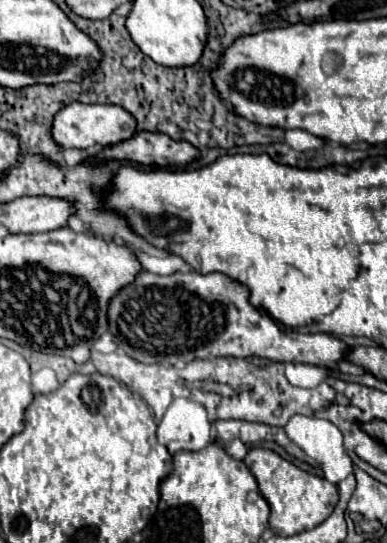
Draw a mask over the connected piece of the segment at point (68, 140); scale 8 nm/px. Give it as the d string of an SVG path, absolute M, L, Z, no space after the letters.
M70 103L64 109L60 109L60 113L54 115L50 135L62 149L88 149L94 145L116 145L120 141L130 139L134 133L136 133L134 117L118 105Z

